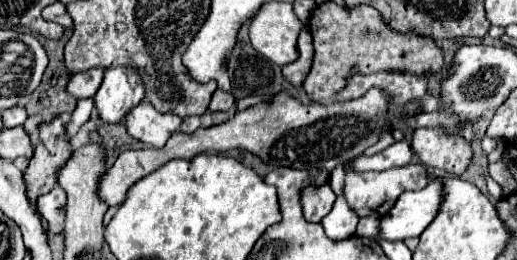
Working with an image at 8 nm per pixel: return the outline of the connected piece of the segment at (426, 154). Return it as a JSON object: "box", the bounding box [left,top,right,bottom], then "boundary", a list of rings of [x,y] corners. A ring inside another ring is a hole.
{"box":[413,127,473,175],"boundary":[[[421,127],[413,135],[413,153],[427,167],[437,167],[453,175],[461,175],[473,157],[471,143],[459,135],[447,133],[443,127]]]}

